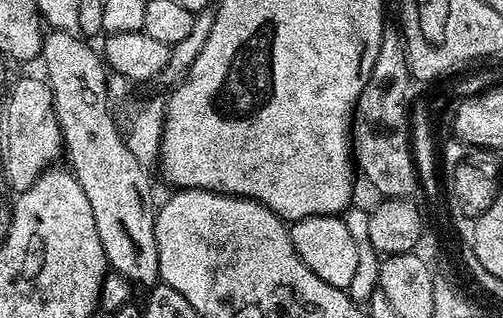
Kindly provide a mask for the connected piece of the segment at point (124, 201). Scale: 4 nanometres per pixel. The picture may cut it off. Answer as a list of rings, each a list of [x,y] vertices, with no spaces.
[[[49,30],[43,36],[39,58],[44,59],[46,82],[52,91],[52,108],[58,117],[60,132],[64,138],[64,151],[67,166],[75,175],[78,185],[82,185],[82,193],[86,193],[86,201],[90,201],[90,213],[94,213],[94,229],[98,229],[98,241],[102,241],[102,249],[108,258],[108,266],[113,272],[121,274],[132,285],[148,283],[152,285],[160,279],[158,269],[158,245],[154,237],[157,204],[152,204],[152,179],[148,176],[149,168],[130,153],[125,136],[116,128],[112,120],[112,111],[108,108],[110,92],[108,89],[109,72],[106,64],[92,47],[87,47],[79,34],[71,31]]]

